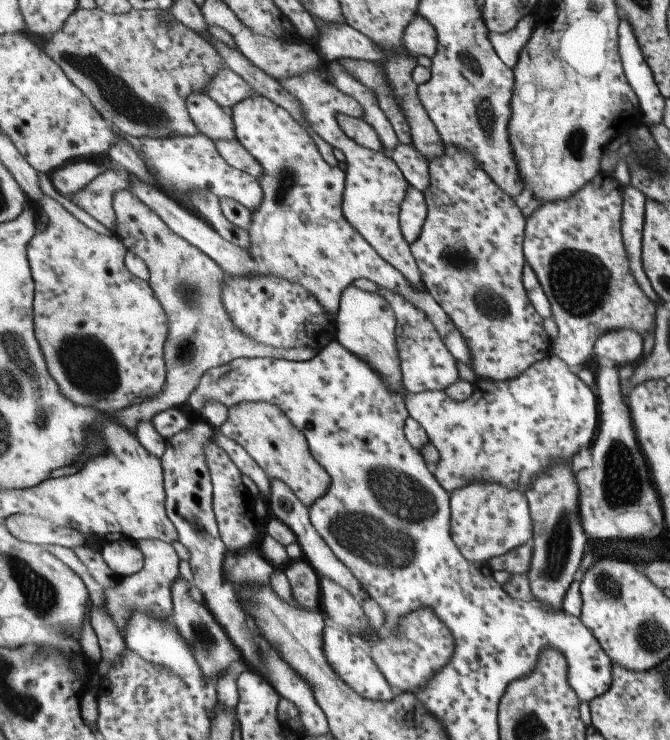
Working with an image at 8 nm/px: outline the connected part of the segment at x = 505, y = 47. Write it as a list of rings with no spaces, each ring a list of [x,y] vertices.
[[[533,15],[525,16],[515,26],[514,31],[509,33],[495,33],[490,32],[490,42],[494,45],[498,56],[502,58],[511,68],[514,68],[519,62],[519,58],[525,44],[531,39],[535,25],[535,18]]]

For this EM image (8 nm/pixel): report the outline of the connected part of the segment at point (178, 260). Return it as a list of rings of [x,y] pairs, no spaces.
[[[128,189],[114,195],[118,226],[115,236],[128,251],[141,256],[150,271],[150,286],[158,296],[169,320],[170,332],[165,344],[168,371],[166,386],[153,399],[116,411],[112,420],[137,435],[140,423],[152,422],[161,412],[188,404],[202,377],[214,367],[243,358],[272,357],[289,361],[309,361],[319,351],[309,348],[275,349],[241,333],[222,302],[222,281],[227,272],[201,249],[178,236],[149,205],[145,205]]]

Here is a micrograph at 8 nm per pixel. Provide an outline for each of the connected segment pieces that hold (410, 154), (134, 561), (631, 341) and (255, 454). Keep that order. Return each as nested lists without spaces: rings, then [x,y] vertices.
[[[401,143],[390,155],[402,170],[409,184],[423,193],[430,188],[428,160],[414,144]]]
[[[131,540],[103,543],[102,557],[117,580],[138,574],[144,568],[145,556]]]
[[[615,329],[603,334],[594,345],[597,360],[607,360],[622,366],[630,362],[634,366],[643,358],[643,336],[632,329]]]
[[[251,402],[232,407],[229,409],[227,422],[219,430],[241,444],[263,468],[269,479],[287,484],[308,509],[326,495],[330,488],[331,476],[310,452],[305,433],[297,429],[277,405],[269,402]]]

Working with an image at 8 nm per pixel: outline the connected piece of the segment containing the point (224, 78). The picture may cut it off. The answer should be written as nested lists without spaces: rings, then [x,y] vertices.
[[[224,67],[214,77],[214,82],[210,84],[206,95],[213,98],[223,109],[231,111],[245,100],[259,95],[253,90],[252,85],[248,84],[238,73]]]

